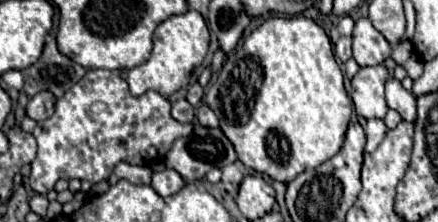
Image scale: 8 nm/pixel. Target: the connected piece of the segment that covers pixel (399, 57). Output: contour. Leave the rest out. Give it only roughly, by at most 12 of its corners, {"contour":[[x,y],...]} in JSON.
{"contour":[[411,40],[393,49],[392,59],[402,65],[414,54]]}

